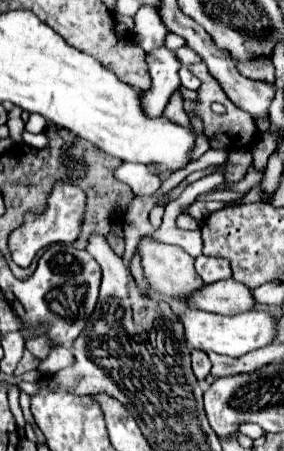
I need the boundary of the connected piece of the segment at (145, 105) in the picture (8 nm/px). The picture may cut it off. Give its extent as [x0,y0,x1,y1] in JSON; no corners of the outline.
[140,48,180,118]

